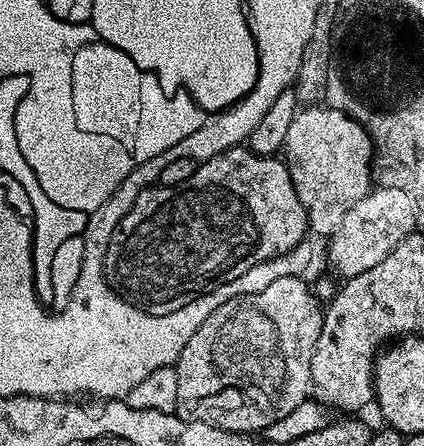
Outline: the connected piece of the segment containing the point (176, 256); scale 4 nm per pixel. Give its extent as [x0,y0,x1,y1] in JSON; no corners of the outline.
[104,147,308,317]

